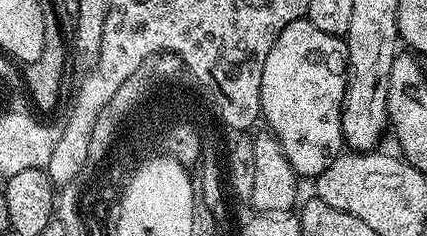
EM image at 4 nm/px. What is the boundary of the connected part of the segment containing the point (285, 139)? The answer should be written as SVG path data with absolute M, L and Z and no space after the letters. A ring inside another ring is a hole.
M305 17L292 21L276 37L276 45L268 49L268 61L264 61L264 77L260 85L262 98L262 119L267 123L269 134L280 141L284 157L300 177L317 177L333 163L343 150L342 142L342 102L346 96L346 40L341 35L324 33L316 29Z

